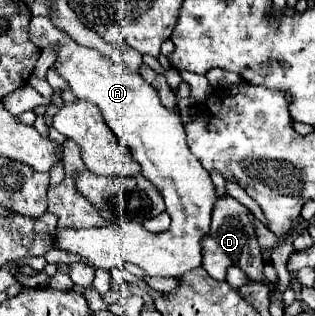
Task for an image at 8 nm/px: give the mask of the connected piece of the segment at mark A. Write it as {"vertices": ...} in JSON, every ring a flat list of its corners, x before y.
{"vertices":[[32,17,30,39,36,47,54,47,58,59,54,67,68,81,78,99,86,99,100,109,106,125,116,137,130,149,132,157,140,163,142,175,162,193,166,201,166,213,172,217,172,225,166,233,147,231,137,221,122,221,100,229,54,229,52,247,74,253,92,267,114,269,120,267,120,259,126,259,146,275,180,277,202,265,202,237,210,227,210,213,216,201,216,191,210,175,200,165,200,159,190,153,186,143,184,123,178,109,166,109,154,87,142,79,140,73,130,71,122,63,114,63,94,49,74,43,68,33,52,25,48,17]]}

